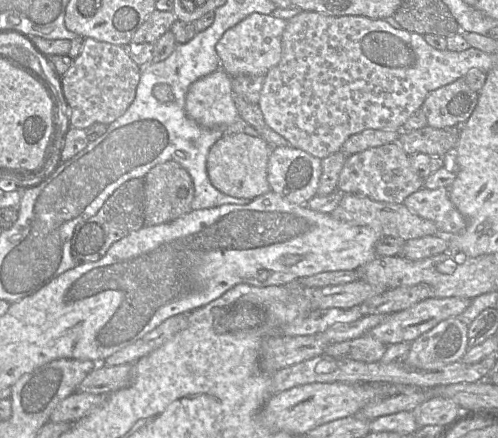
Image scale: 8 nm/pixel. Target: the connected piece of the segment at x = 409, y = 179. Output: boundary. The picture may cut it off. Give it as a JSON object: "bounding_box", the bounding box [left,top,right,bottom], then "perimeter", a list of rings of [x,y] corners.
{"bounding_box":[337,142,424,204],"perimeter":[[[398,142],[366,149],[347,157],[339,174],[337,190],[344,194],[359,194],[375,201],[400,204],[424,186],[413,170],[409,155]]]}

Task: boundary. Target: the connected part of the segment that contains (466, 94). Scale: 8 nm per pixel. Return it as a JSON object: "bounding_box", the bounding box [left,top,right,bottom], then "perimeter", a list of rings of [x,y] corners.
{"bounding_box":[422,78,478,128],"perimeter":[[[464,78],[430,92],[422,105],[427,125],[434,128],[461,127],[474,111],[478,96]]]}

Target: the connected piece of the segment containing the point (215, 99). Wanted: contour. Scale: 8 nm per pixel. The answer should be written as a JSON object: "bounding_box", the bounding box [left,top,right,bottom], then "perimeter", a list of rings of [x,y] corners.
{"bounding_box":[185,68,241,128],"perimeter":[[[219,68],[192,83],[186,93],[185,112],[207,128],[235,128],[241,118],[232,98],[230,76]]]}

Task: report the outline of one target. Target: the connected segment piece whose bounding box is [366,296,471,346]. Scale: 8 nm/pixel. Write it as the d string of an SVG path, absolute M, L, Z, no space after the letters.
M428 297L400 312L388 315L383 322L366 334L385 345L412 343L439 322L459 316L471 303L460 297Z

